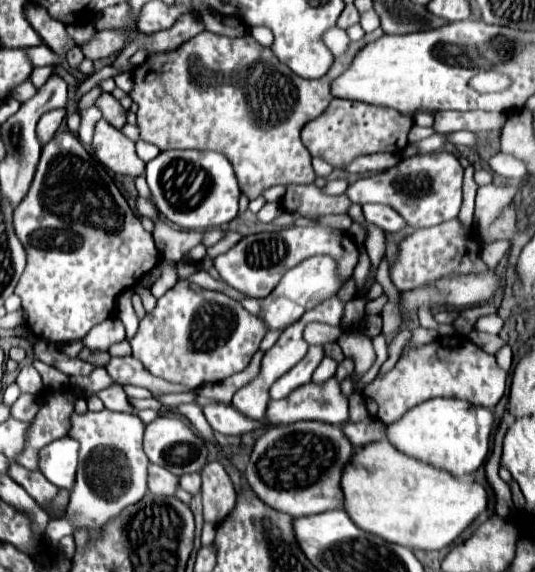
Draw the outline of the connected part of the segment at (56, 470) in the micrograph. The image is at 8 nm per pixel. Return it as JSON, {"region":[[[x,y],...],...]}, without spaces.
{"region":[[[54,440],[40,450],[40,472],[58,488],[72,490],[78,470],[80,444],[70,440]]]}

